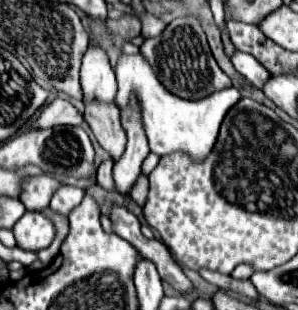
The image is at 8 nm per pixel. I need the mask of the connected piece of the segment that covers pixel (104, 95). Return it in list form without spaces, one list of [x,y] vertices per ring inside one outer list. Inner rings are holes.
[[[89,46],[81,64],[81,86],[85,98],[113,102],[117,92],[115,72],[109,56],[99,46]]]

